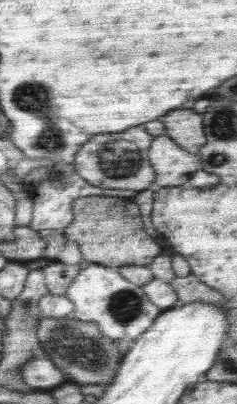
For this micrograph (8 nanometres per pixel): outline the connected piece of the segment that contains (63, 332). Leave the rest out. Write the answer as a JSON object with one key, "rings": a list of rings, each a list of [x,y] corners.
{"rings":[[[40,315],[37,338],[40,344],[39,352],[65,373],[66,382],[107,387],[122,362],[123,352],[120,351],[120,346],[115,341],[111,341],[111,338],[105,337],[94,322],[80,321],[74,317],[55,320]]]}

